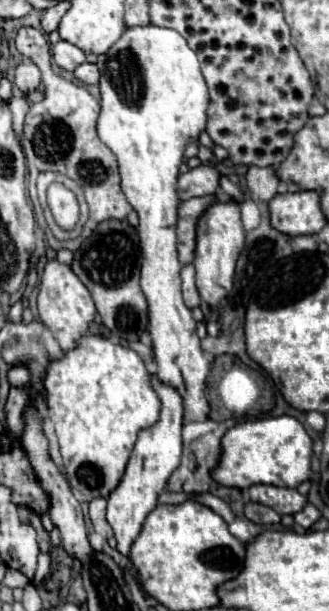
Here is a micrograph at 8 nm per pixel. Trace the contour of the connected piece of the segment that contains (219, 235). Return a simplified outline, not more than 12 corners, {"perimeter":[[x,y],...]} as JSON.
{"perimeter":[[216,201],[198,221],[194,259],[202,301],[232,291],[246,233],[240,205]]}

